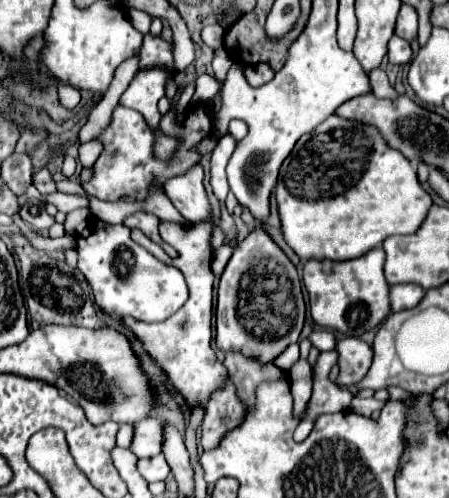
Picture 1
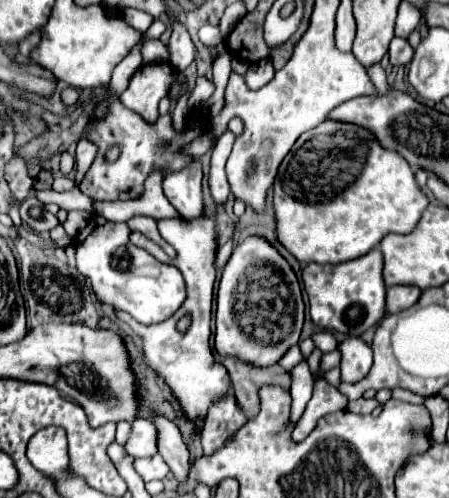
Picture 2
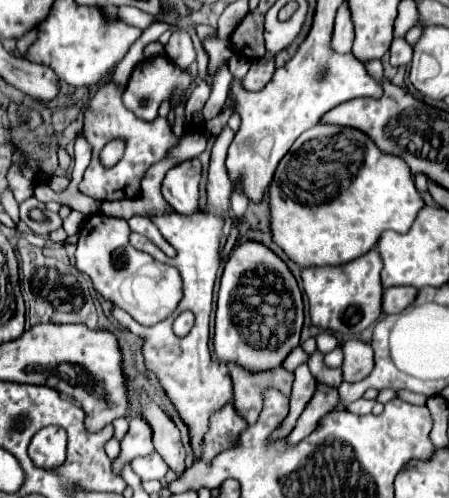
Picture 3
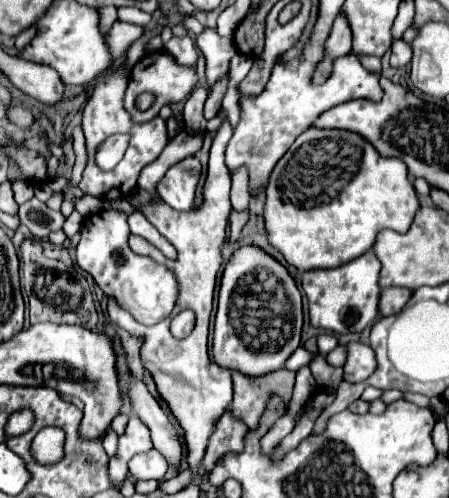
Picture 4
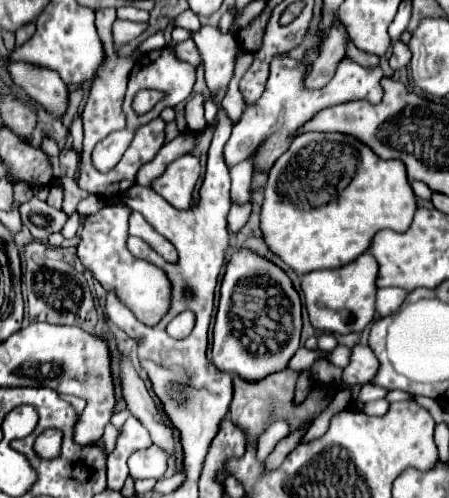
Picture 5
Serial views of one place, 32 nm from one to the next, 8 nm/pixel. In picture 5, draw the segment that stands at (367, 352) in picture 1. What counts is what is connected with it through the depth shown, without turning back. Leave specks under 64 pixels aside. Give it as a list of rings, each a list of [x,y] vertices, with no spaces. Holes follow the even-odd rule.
[[[356,344],[352,348],[352,360],[350,364],[344,368],[342,372],[342,382],[346,384],[370,384],[374,378],[376,378],[376,372],[380,368],[380,362],[378,358],[374,356],[374,352],[362,344]]]

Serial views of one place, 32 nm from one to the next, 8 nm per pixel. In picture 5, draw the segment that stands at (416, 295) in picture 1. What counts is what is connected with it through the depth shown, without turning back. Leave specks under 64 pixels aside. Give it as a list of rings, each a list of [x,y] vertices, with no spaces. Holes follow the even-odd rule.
[[[378,288],[376,290],[376,314],[378,316],[394,314],[406,296],[408,292],[400,288]]]

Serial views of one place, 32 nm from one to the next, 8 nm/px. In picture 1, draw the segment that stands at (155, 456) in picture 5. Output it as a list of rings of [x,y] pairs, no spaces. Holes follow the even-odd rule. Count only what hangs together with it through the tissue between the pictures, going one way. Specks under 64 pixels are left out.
[[[152,456],[152,458],[144,458],[138,460],[138,472],[144,476],[146,482],[158,482],[158,480],[166,480],[166,476],[170,474],[170,468],[164,460],[164,456]]]

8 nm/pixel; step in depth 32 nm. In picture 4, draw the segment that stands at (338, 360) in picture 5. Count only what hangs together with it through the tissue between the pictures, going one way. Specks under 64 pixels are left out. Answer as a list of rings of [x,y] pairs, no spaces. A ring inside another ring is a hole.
[[[336,346],[328,356],[326,356],[328,364],[332,366],[344,366],[344,360],[346,360],[346,348],[344,346]]]

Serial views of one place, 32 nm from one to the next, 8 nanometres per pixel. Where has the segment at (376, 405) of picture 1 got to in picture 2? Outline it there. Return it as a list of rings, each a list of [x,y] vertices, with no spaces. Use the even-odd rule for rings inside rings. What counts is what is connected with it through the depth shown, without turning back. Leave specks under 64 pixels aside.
[[[358,398],[356,402],[350,402],[348,404],[348,410],[350,412],[358,412],[358,414],[370,414],[374,410],[378,402],[376,400],[364,400],[364,398]]]

